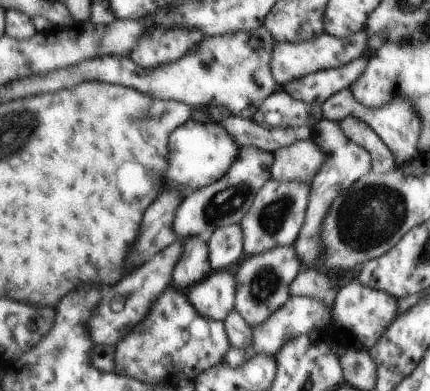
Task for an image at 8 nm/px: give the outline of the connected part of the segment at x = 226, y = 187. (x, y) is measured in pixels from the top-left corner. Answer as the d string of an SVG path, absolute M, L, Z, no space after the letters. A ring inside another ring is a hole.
M243 146L236 162L220 180L187 193L187 199L179 208L175 220L175 230L180 238L183 240L188 236L210 236L217 228L239 224L254 206L255 196L271 178L271 167L274 164L273 153L256 146Z

